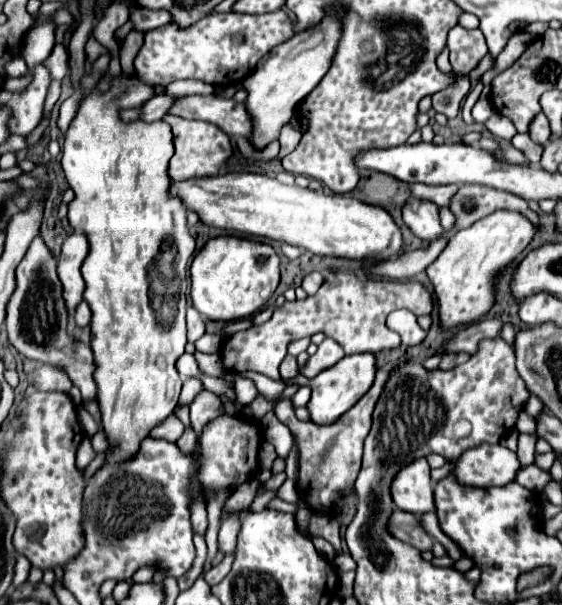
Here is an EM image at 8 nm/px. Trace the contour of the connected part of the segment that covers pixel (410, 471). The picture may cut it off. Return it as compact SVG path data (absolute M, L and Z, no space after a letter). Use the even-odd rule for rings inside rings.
M424 457L402 467L390 483L390 495L396 507L416 515L434 509L432 489L430 467Z

